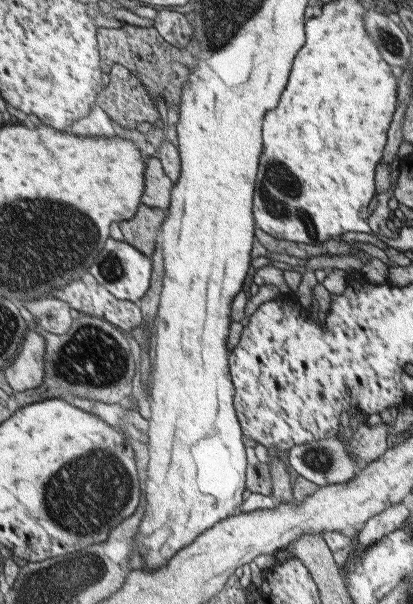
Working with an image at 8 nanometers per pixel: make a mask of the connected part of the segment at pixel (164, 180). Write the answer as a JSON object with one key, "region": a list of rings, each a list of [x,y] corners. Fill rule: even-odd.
{"region":[[[154,154],[148,157],[145,203],[152,208],[171,208],[176,183],[166,172],[162,159]]]}

